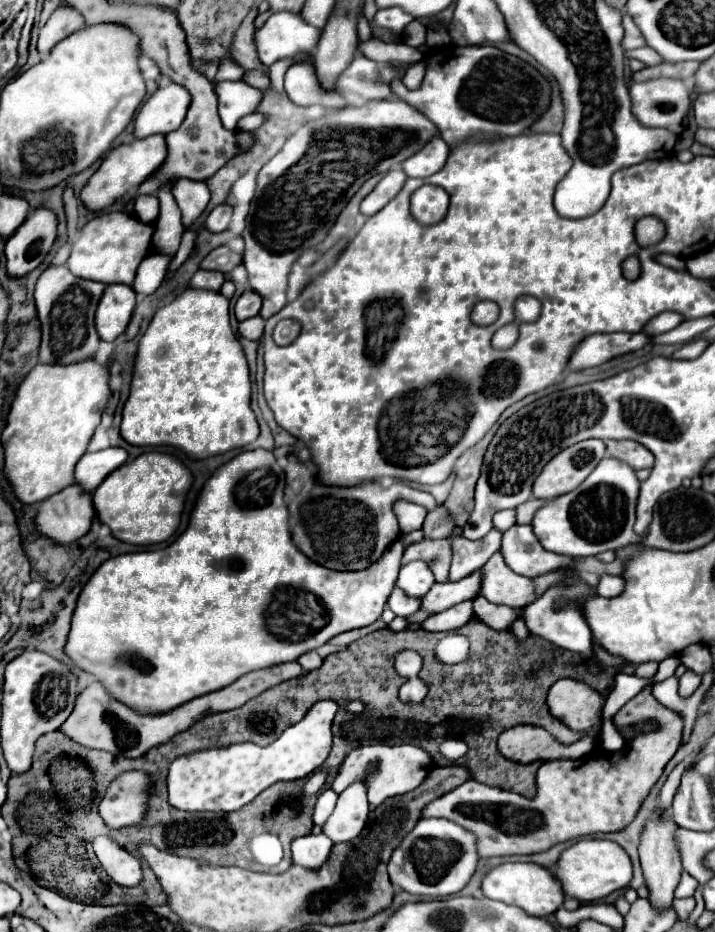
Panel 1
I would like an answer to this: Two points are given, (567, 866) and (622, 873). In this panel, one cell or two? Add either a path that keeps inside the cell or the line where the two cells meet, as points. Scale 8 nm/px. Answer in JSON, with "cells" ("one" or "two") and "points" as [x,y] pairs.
{"cells":"one","points":[[571,871]]}

